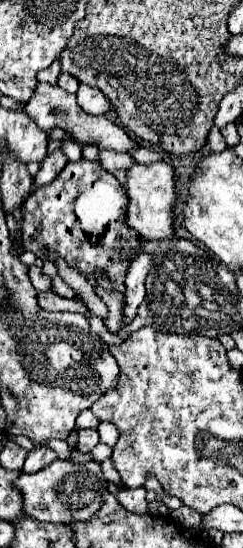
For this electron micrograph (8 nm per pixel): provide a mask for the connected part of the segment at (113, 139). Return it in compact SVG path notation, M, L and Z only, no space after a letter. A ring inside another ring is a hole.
M39 83L35 87L35 95L29 99L29 103L25 103L25 113L45 131L49 133L49 129L53 127L61 127L73 141L77 141L79 145L95 145L97 149L111 149L111 151L119 151L119 153L129 153L133 149L137 149L139 145L123 131L123 127L119 127L115 121L111 121L107 115L89 115L87 111L83 111L75 99L73 93L63 91L59 85L49 85L49 83Z

